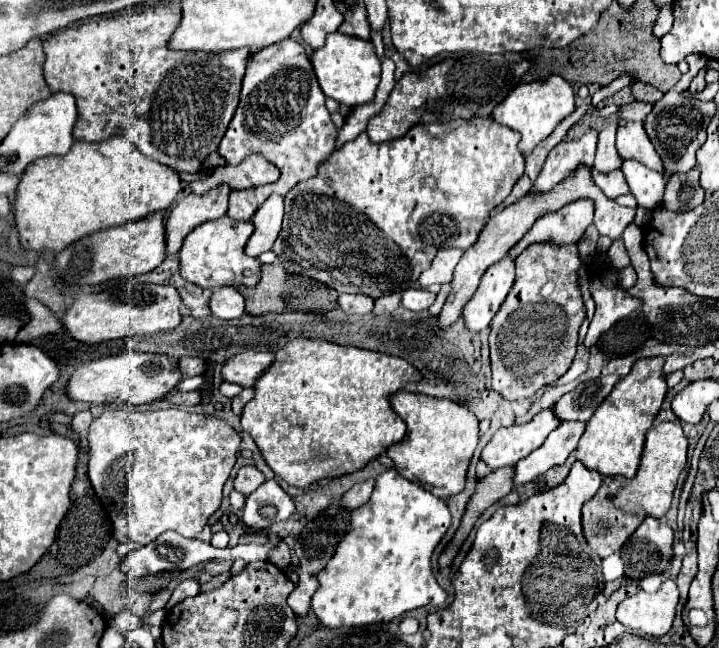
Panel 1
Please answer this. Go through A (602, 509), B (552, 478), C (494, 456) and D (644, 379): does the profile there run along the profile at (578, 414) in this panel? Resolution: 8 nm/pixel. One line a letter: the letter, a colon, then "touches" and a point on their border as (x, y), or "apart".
A: apart
B: apart
C: touches (555, 415)
D: touches (603, 400)

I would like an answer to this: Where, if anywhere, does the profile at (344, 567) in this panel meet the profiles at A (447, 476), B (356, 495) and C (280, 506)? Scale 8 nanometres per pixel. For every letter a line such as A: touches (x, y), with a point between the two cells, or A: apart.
A: touches (418, 484)
B: touches (369, 497)
C: apart

